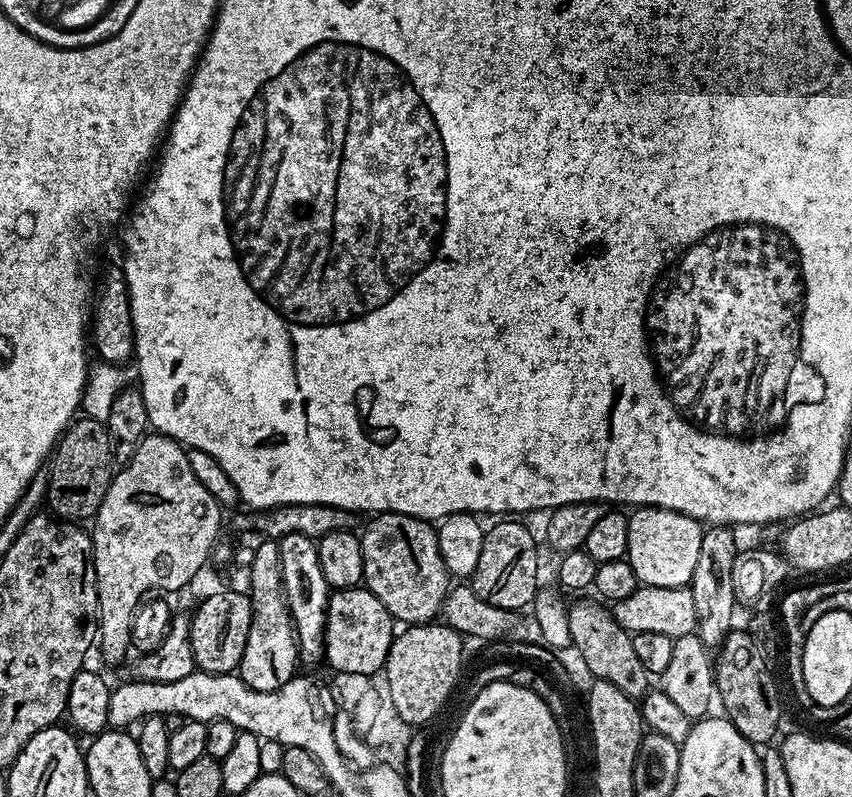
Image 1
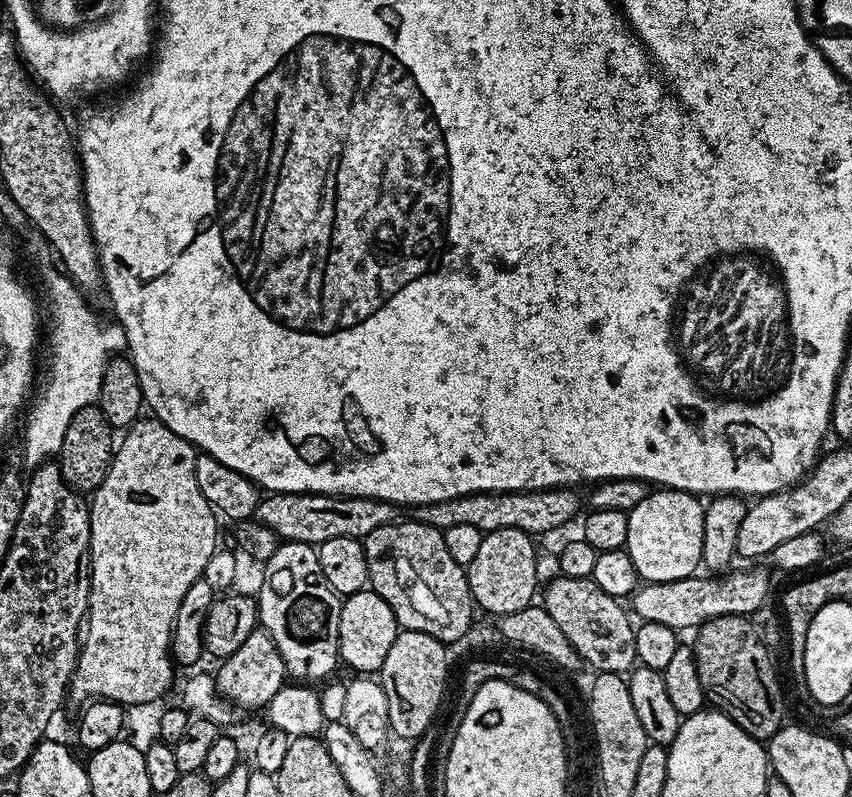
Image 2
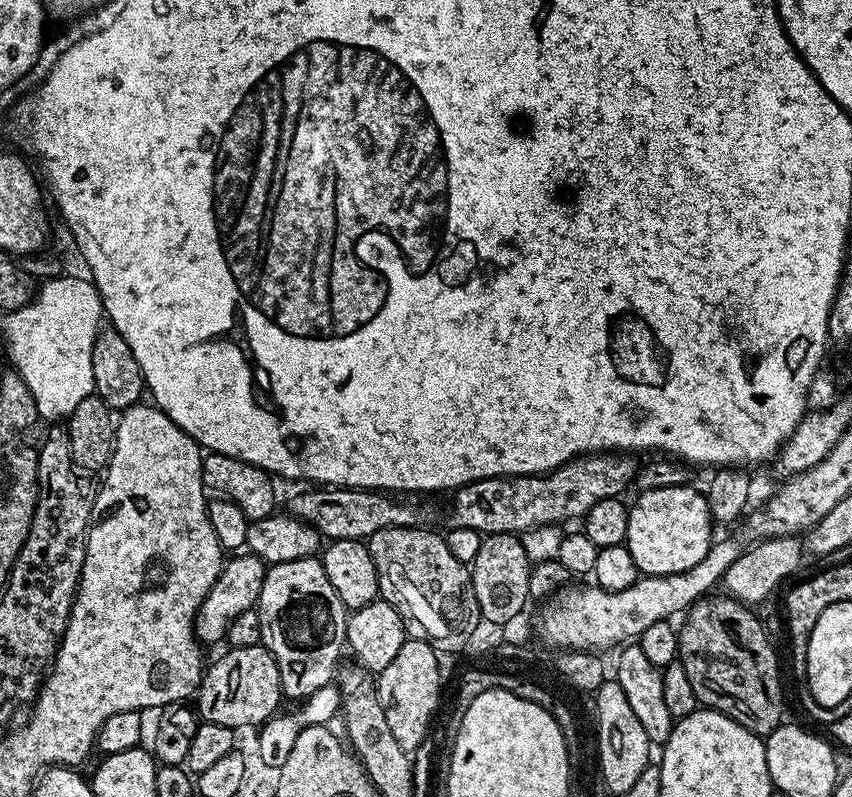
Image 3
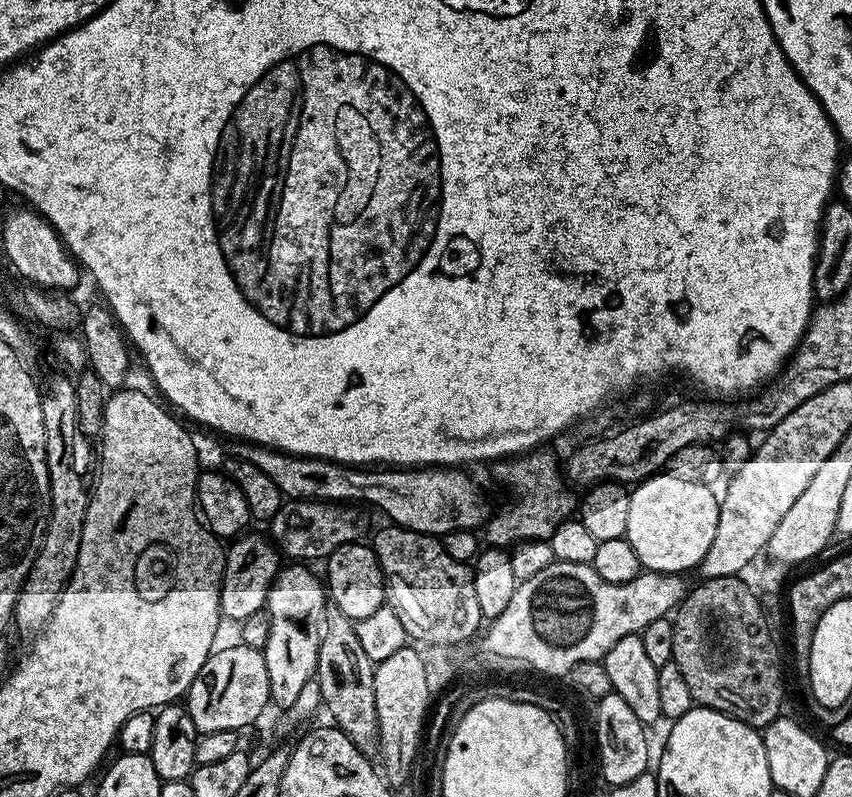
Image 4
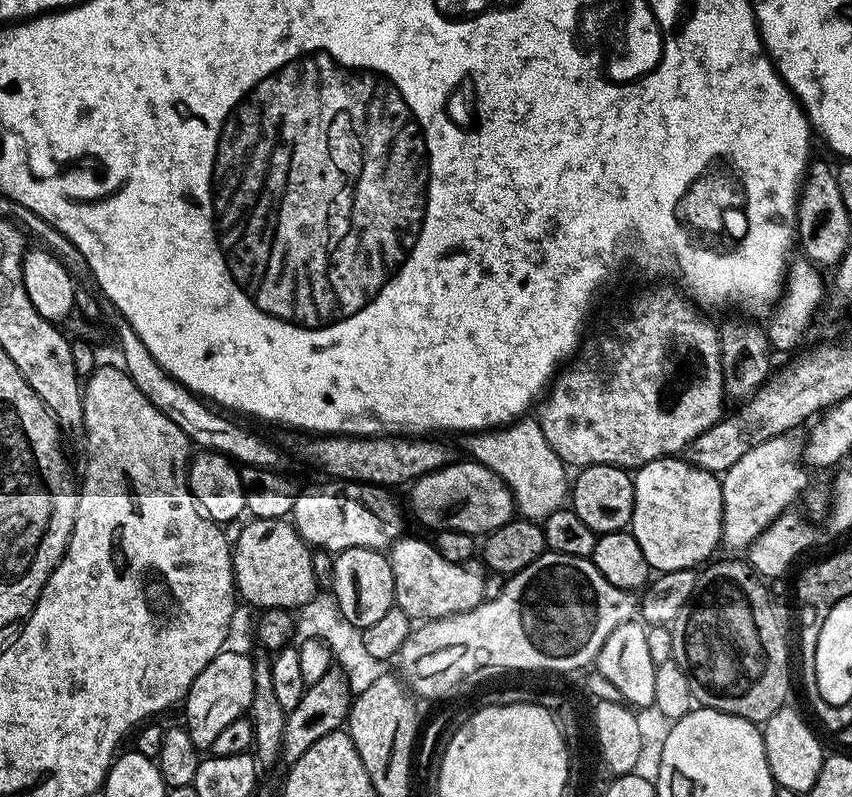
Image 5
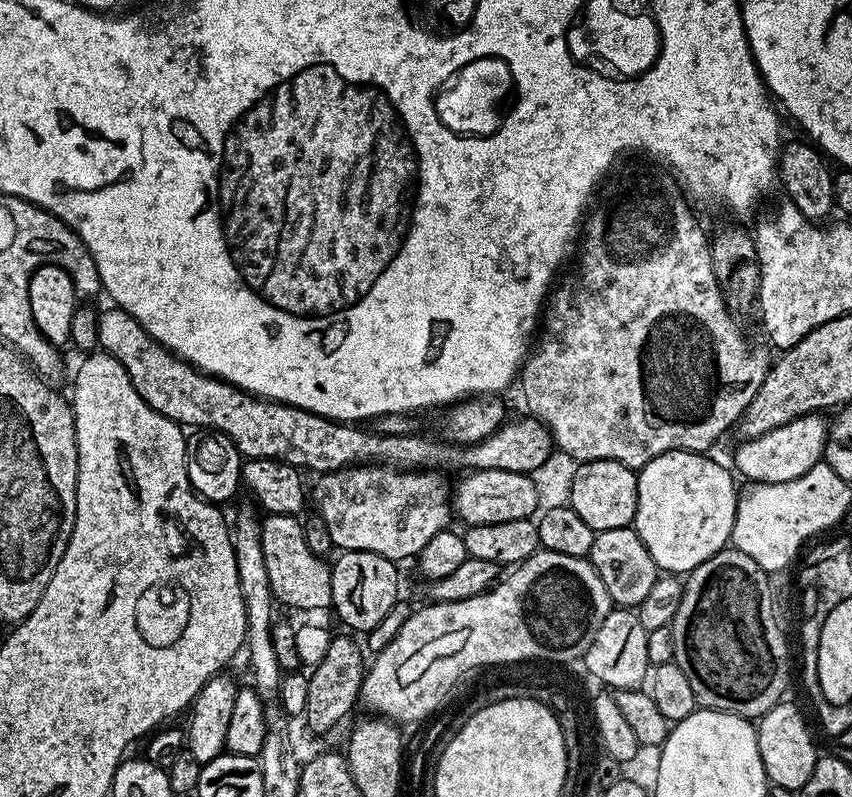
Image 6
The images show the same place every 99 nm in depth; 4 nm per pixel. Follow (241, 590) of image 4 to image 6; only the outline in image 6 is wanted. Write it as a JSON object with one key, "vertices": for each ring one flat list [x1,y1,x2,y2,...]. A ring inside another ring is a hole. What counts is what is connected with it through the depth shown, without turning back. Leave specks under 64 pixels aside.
{"vertices":[[265,515,261,523,262,554,269,586,277,601,292,608,328,608,332,602,332,569,306,546,304,525,296,516]]}

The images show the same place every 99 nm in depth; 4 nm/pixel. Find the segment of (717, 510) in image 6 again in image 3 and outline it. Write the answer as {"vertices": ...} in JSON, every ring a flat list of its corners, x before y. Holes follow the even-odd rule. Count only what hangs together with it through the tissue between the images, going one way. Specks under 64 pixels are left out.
{"vertices":[[679,484,662,490,650,490,639,493,628,510,628,538,626,547,634,554,634,562,644,576,669,576,675,572,688,572,690,566,698,566,706,558,708,549,714,543,712,527,714,521,708,512,708,502,703,491,695,492,692,486]]}

